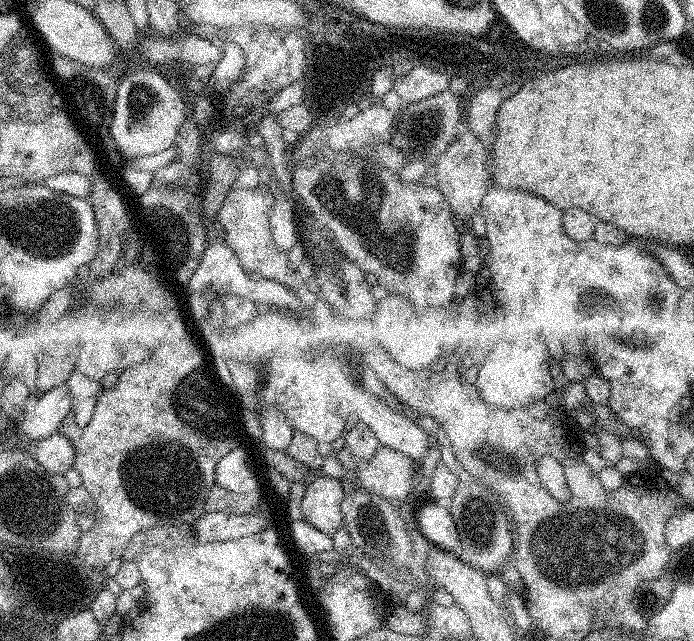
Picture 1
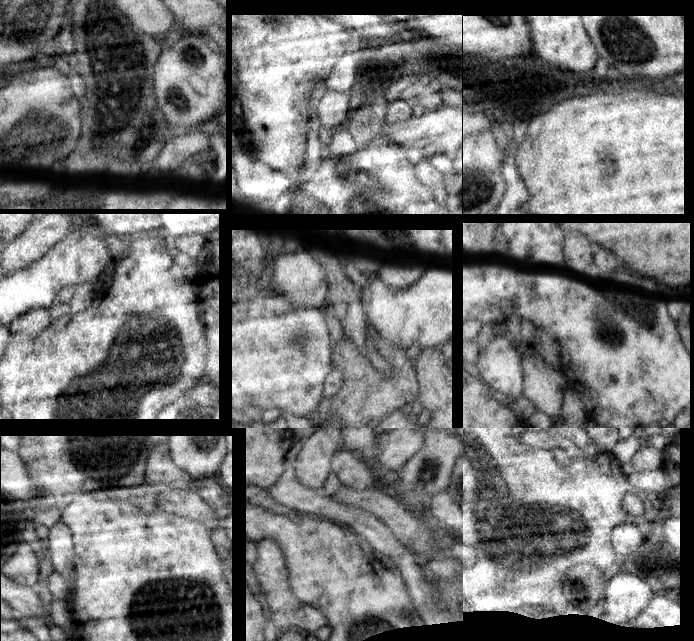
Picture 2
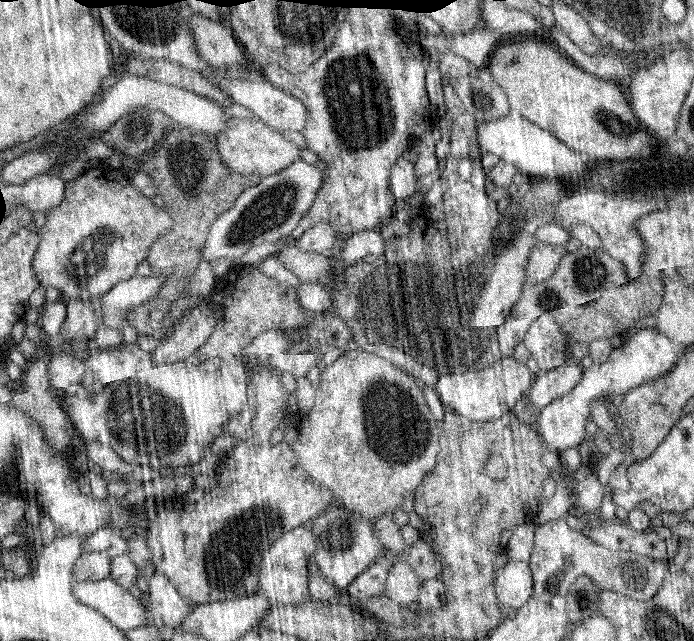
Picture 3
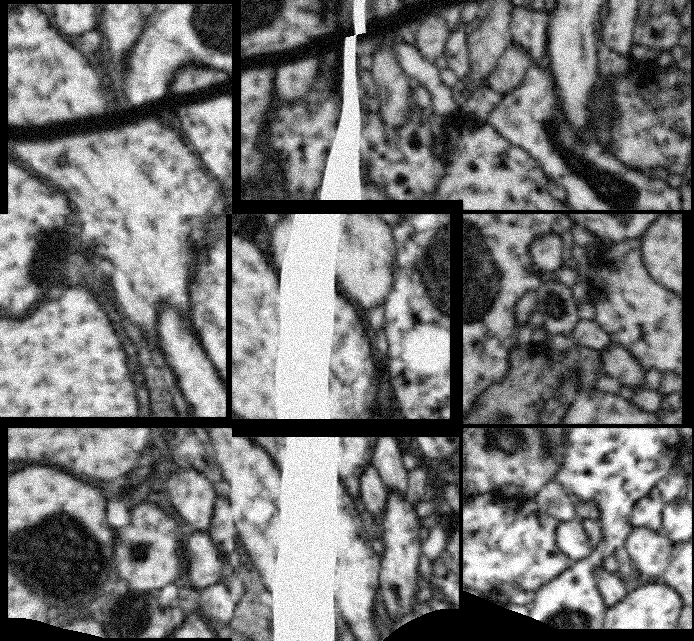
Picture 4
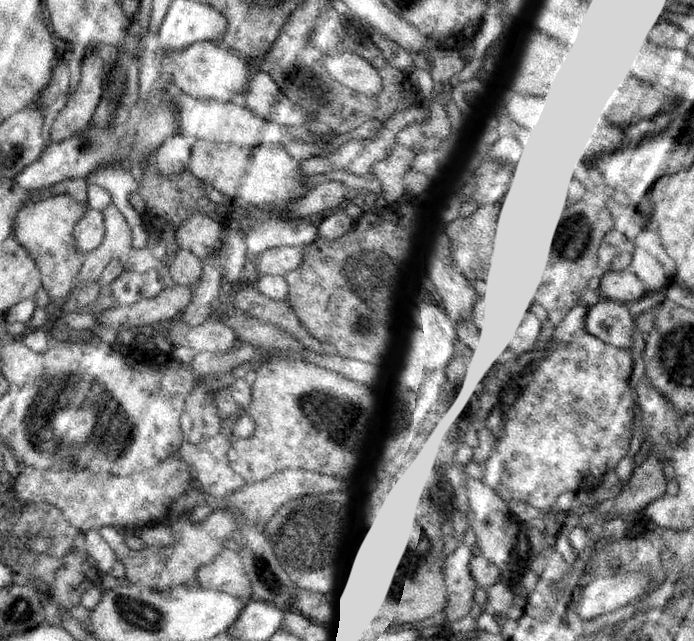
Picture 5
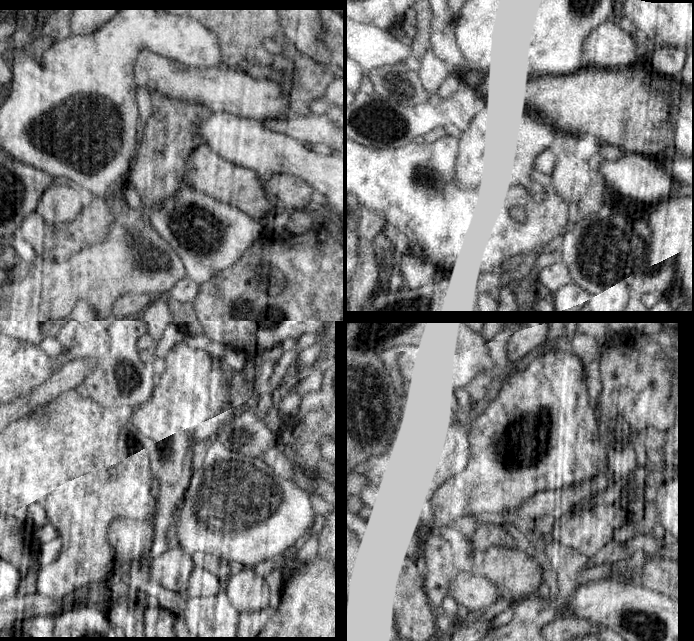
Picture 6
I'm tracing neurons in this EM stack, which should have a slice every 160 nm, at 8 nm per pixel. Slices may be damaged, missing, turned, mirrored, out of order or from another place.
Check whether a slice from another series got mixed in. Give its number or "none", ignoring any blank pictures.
4

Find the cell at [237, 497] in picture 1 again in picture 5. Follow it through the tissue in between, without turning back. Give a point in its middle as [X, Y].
[226, 575]

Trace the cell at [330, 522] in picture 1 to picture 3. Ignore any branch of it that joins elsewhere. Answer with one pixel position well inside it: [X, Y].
[402, 584]

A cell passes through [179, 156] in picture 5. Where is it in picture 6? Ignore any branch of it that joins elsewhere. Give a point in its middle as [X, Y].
[210, 236]

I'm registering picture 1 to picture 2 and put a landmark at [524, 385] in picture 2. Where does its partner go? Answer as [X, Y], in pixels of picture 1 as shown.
[545, 387]

